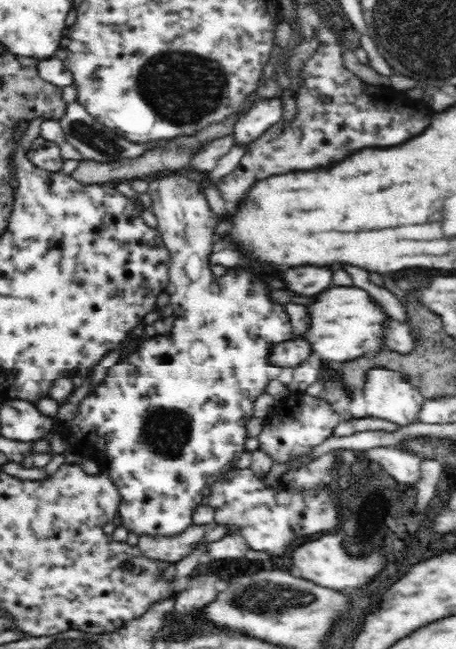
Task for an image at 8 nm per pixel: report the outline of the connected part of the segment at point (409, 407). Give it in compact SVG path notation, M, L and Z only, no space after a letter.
M374 367L366 371L363 398L365 400L363 412L366 416L384 418L406 426L418 420L421 406L425 403L425 397L406 379L406 375L402 374L401 370L391 371L384 367Z

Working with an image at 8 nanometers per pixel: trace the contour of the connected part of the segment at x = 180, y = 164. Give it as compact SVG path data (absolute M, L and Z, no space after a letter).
M255 92L248 93L240 108L226 116L226 118L220 120L220 122L213 122L201 131L198 131L195 135L169 140L165 145L151 148L136 158L127 158L111 163L101 163L95 160L84 159L79 162L77 169L69 173L69 176L80 182L80 184L86 184L86 186L88 186L88 184L105 184L106 182L121 183L125 181L133 182L137 179L150 180L162 175L163 173L177 171L183 172L185 168L190 166L190 162L192 162L194 154L196 154L196 152L200 152L200 148L204 148L204 144L214 142L214 139L218 140L218 138L232 135L234 128L236 128L236 122L238 122L238 120L248 112L250 106L259 99L260 97L256 95Z

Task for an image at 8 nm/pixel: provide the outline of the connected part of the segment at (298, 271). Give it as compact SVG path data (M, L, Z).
M288 268L284 272L284 280L290 290L300 294L318 294L332 284L334 270L332 268Z

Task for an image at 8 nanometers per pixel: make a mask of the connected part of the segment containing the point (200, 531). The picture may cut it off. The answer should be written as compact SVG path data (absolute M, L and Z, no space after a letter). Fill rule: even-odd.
M192 524L184 534L172 538L150 538L142 536L139 540L139 551L150 560L160 560L170 563L178 562L186 557L207 531L206 525Z

